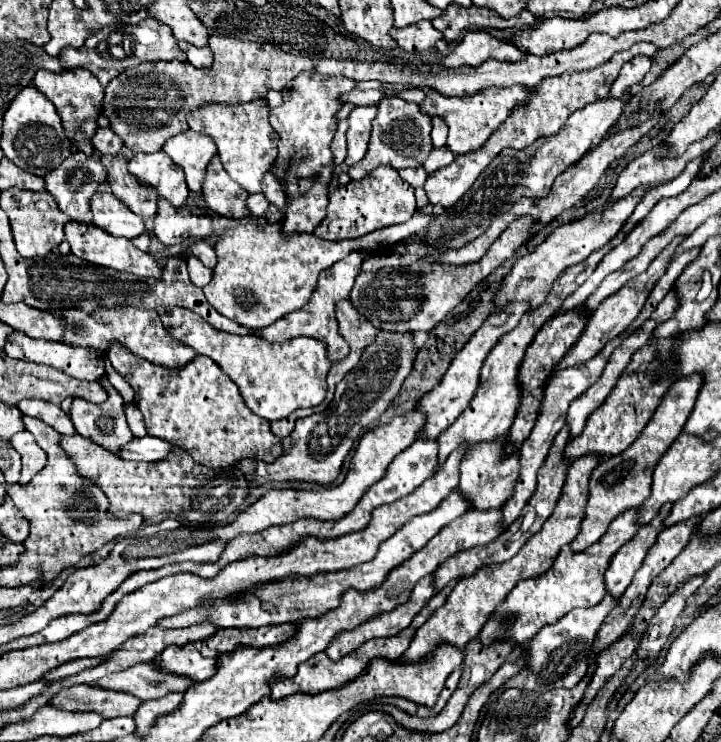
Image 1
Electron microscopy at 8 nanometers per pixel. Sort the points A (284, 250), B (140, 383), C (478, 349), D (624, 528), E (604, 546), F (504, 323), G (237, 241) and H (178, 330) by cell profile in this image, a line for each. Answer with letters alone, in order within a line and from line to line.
A G
B
C F
D E
H

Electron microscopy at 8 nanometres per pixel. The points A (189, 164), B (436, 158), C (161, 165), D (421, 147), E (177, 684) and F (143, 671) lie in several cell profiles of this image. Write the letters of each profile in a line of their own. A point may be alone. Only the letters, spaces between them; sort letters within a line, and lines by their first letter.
A
B
C
D
E F

